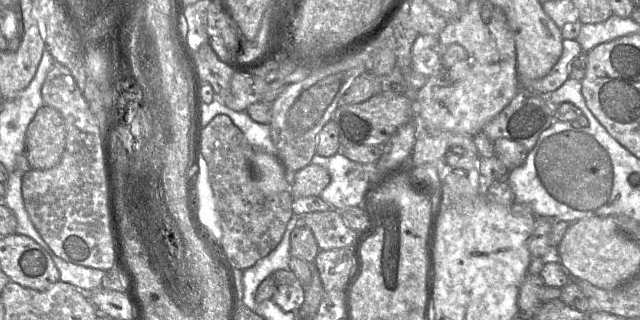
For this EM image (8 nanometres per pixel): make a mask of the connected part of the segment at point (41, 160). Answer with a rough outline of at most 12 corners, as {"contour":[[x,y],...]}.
{"contour":[[42,105],[29,123],[31,169],[56,166],[65,149],[61,114]]}

